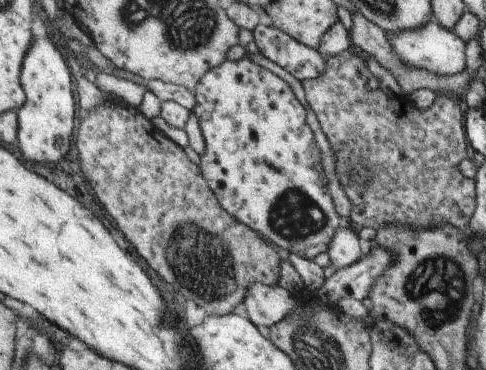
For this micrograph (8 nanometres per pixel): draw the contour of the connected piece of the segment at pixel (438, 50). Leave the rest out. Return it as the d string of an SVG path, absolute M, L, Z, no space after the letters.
M436 19L424 24L422 28L418 28L416 31L402 30L398 34L388 34L386 32L386 38L390 40L394 52L410 68L430 70L430 72L440 74L440 76L456 76L456 74L462 74L467 68L467 42L456 35L454 31L440 26Z

